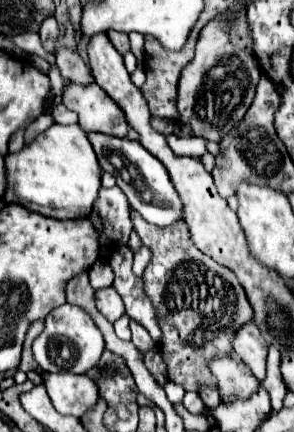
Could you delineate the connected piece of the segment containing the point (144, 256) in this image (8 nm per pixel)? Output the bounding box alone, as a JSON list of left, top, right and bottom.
[134,245,152,275]

